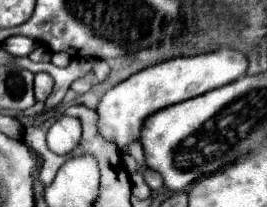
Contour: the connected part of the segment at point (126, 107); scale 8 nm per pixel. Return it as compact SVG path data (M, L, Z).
M218 50L218 52L192 56L192 58L174 58L174 60L150 66L130 76L128 80L116 84L100 98L100 102L94 108L94 112L98 114L98 122L96 122L98 134L106 142L114 144L118 152L124 154L126 148L138 138L136 134L140 134L140 128L148 116L152 116L154 112L166 106L172 106L188 98L202 96L214 88L226 86L238 80L240 76L244 76L246 68L248 68L248 60L238 50Z

